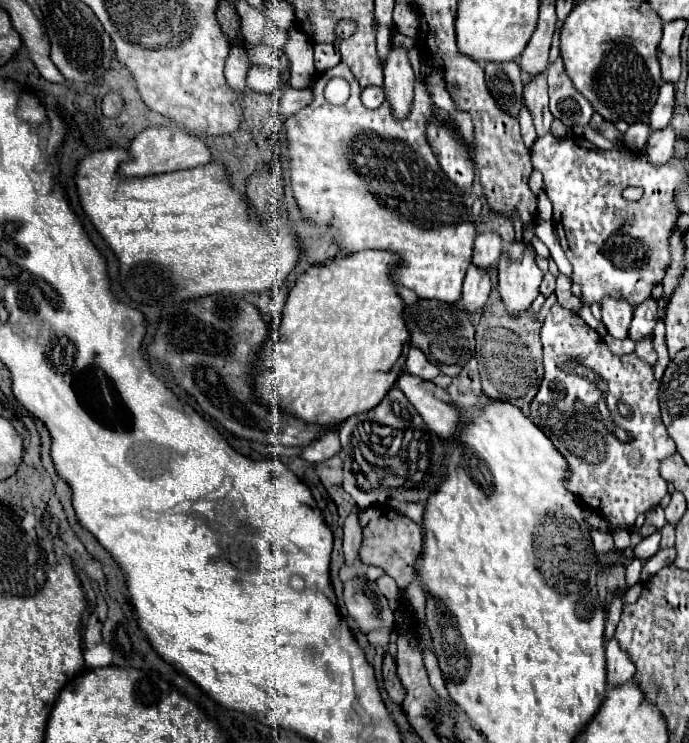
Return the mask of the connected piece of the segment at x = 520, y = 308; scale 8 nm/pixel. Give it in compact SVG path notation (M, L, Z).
M513 240L511 246L503 246L497 270L497 292L507 304L507 310L513 314L529 310L531 302L539 294L539 284L543 278L531 246L525 240Z

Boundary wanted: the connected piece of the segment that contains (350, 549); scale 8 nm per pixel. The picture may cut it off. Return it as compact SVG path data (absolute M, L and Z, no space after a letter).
M355 506L351 514L347 516L343 524L343 552L345 552L345 562L351 564L357 554L359 554L359 544L361 544L361 524L359 524L359 514L363 508Z

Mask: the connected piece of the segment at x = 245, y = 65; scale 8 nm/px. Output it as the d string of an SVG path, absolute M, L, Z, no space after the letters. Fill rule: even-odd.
M235 44L225 60L225 78L235 90L243 90L245 86L245 74L249 70L249 58L241 44Z

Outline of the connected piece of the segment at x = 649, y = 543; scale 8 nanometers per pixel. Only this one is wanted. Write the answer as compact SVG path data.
M653 532L651 536L645 536L645 538L633 548L635 558L639 558L639 560L651 558L651 556L659 550L659 540L661 540L661 532Z

